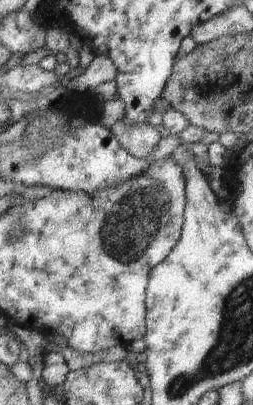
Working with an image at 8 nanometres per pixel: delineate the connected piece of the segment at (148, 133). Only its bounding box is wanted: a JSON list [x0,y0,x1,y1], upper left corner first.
[112,117,166,159]

